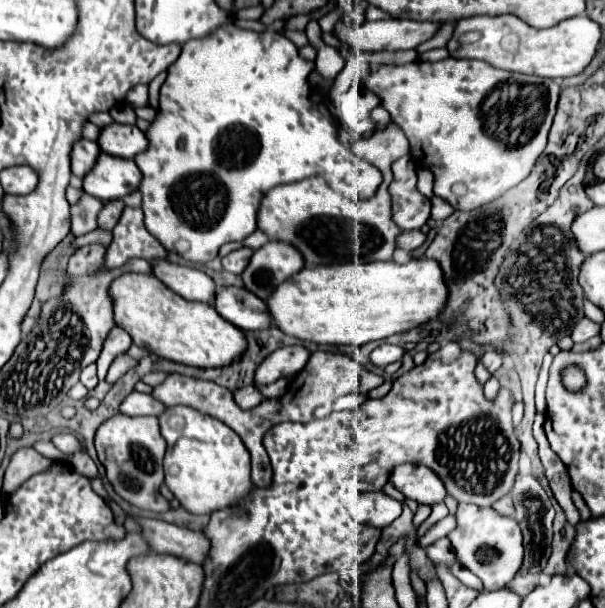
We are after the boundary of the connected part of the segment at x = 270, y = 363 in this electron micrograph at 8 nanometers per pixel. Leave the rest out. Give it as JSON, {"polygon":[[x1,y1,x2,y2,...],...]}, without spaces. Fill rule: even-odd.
{"polygon":[[301,344,279,348,271,356,267,356,263,360,263,364,257,368,255,382,265,386,265,384,273,384,289,374,297,374,299,370,303,370,309,356,311,356,311,352]]}

